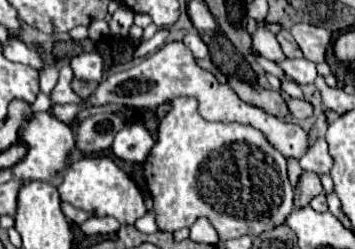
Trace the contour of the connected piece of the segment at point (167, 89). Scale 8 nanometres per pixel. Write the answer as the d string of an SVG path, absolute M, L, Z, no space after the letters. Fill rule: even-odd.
M168 43L164 45L160 51L156 51L154 55L142 59L138 65L114 73L110 77L106 77L94 95L90 95L88 99L82 99L80 103L68 103L68 105L50 105L48 113L52 117L56 117L58 121L72 125L78 117L78 113L86 107L102 107L102 105L126 105L126 107L138 107L138 109L152 109L156 105L162 105L166 101L172 101L176 97L196 97L200 103L200 115L208 121L240 121L246 125L252 125L260 131L266 133L268 141L272 141L272 145L276 149L280 149L280 153L284 153L284 157L302 157L304 149L308 149L308 133L294 125L294 123L286 123L274 115L264 113L262 109L256 109L244 101L240 101L236 97L236 93L232 93L232 89L228 89L228 85L222 85L214 79L212 73L204 71L202 67L196 65L190 49L184 47L184 43Z

